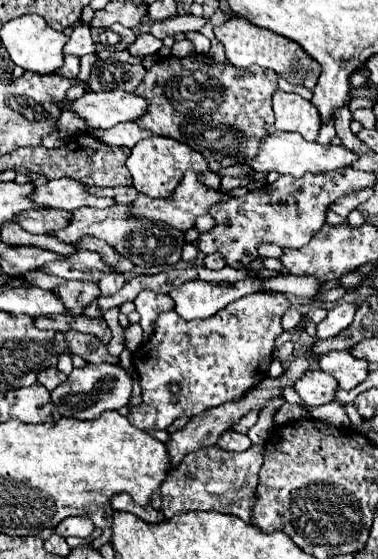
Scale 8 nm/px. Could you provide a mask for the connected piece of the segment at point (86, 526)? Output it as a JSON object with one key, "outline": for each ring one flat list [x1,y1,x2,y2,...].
{"outline":[[65,518,57,528,53,528,55,534,67,538,67,536,77,536,77,538,89,538,93,528,93,522,89,518]]}

